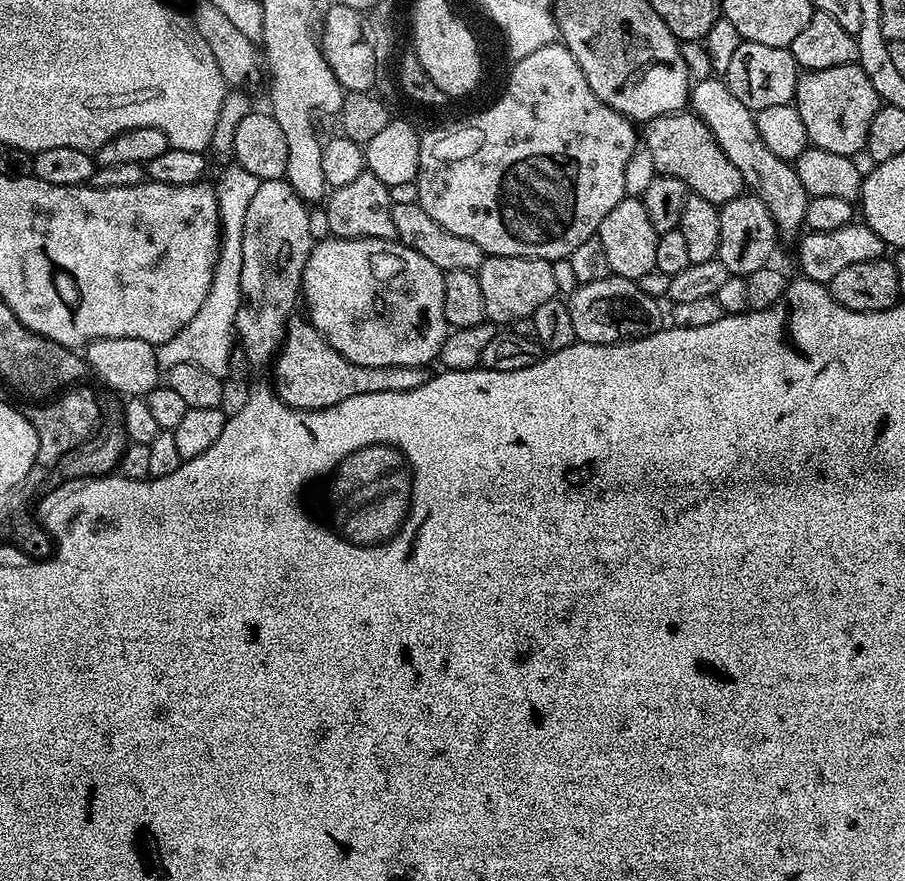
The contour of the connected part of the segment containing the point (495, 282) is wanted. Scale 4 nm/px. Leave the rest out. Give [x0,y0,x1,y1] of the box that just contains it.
[478,255,557,326]

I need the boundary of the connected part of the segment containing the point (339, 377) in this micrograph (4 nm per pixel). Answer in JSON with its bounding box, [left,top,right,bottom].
[274,319,430,412]

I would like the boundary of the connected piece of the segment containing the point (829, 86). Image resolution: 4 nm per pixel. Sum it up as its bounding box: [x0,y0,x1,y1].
[794,63,882,156]

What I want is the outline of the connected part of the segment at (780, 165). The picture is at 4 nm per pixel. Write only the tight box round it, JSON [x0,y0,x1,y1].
[690,76,810,233]

